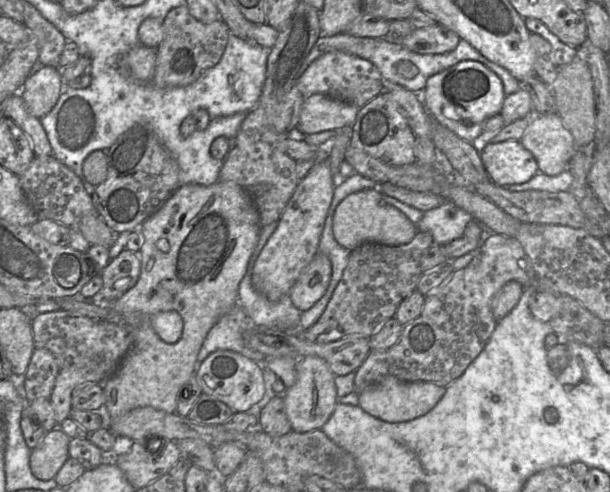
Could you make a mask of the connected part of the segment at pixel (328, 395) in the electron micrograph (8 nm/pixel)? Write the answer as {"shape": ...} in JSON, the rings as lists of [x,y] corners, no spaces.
{"shape":[[[306,356],[302,359],[297,359],[295,369],[297,376],[295,384],[283,395],[276,396],[283,397],[286,415],[291,424],[292,431],[306,433],[314,430],[320,430],[333,414],[339,400],[335,385],[335,375],[327,362],[318,356]]]}

